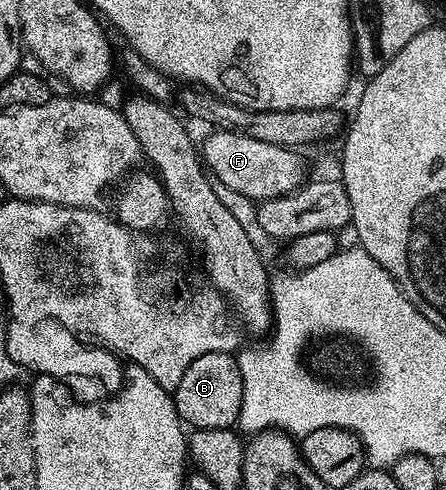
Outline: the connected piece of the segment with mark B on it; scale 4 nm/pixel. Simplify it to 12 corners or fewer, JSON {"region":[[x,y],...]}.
{"region":[[204,352],[182,373],[176,411],[189,428],[237,426],[235,354]]}

